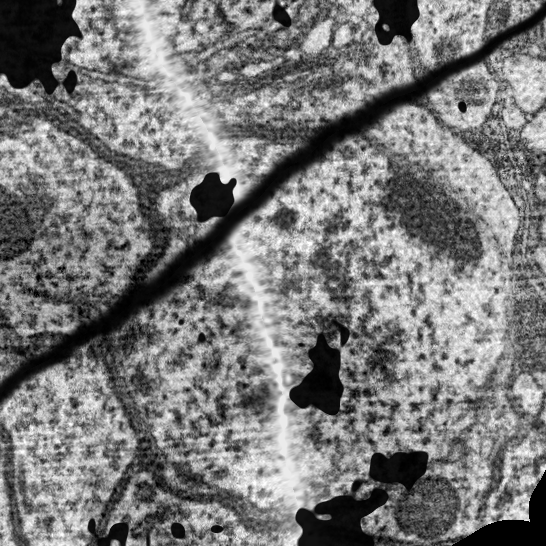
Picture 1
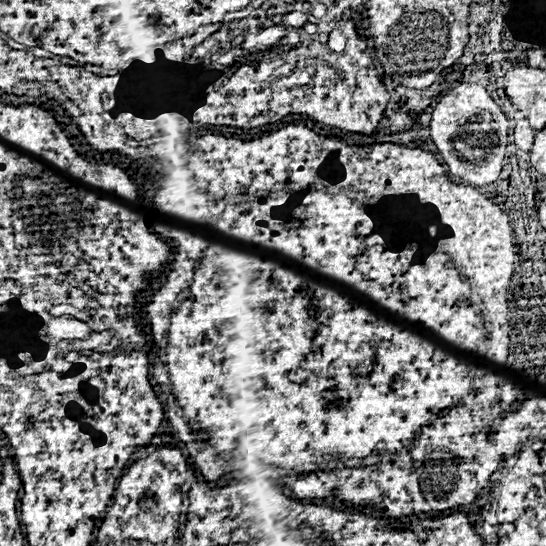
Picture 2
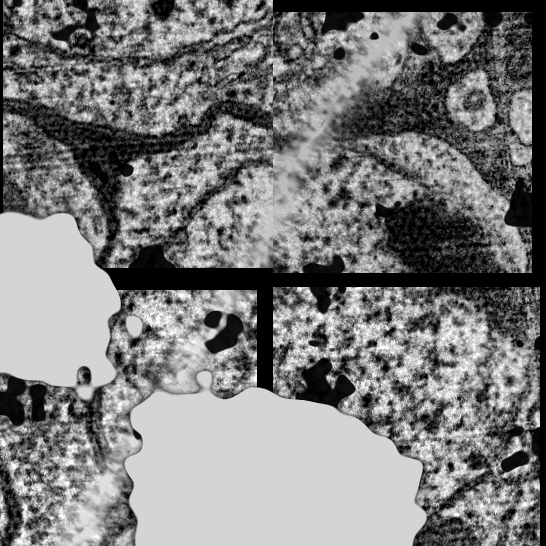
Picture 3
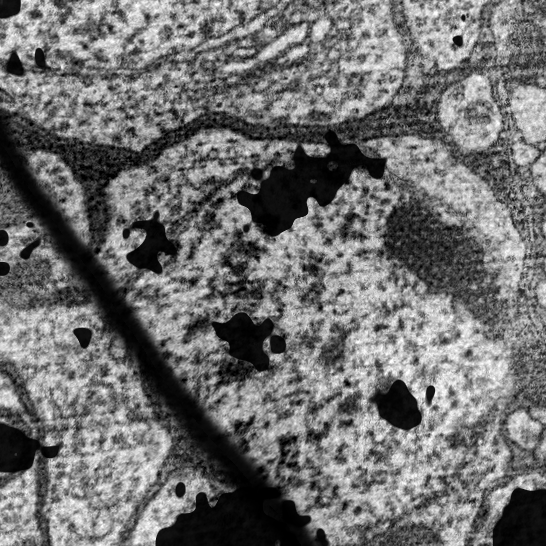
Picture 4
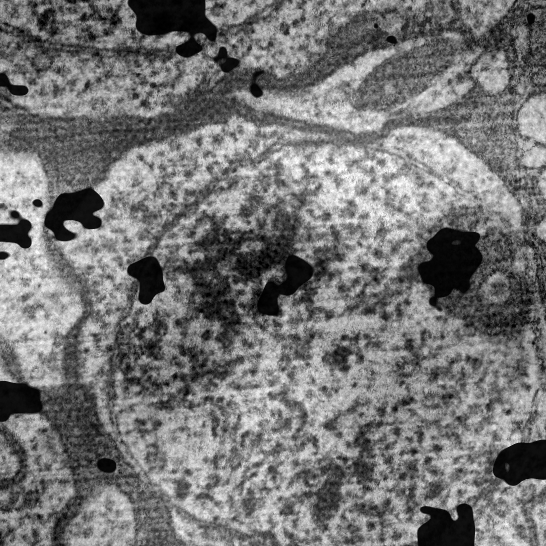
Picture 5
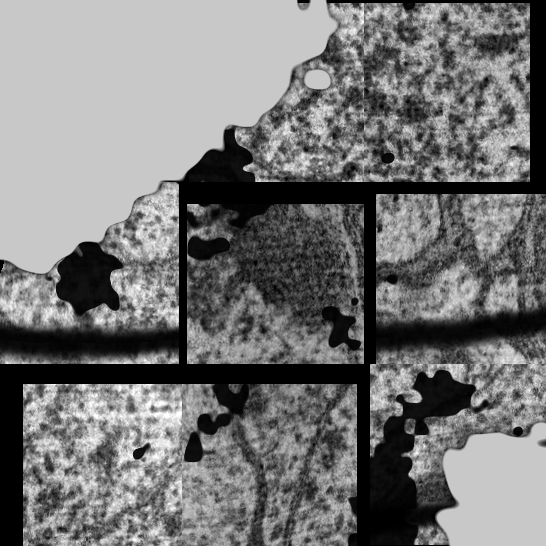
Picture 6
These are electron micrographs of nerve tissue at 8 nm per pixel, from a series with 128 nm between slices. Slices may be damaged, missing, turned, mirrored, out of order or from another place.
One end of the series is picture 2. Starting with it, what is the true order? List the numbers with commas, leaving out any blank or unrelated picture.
2, 1, 4, 3, 6, 5

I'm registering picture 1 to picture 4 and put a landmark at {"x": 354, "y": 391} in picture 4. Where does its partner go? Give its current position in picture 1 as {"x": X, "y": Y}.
{"x": 358, "y": 355}

